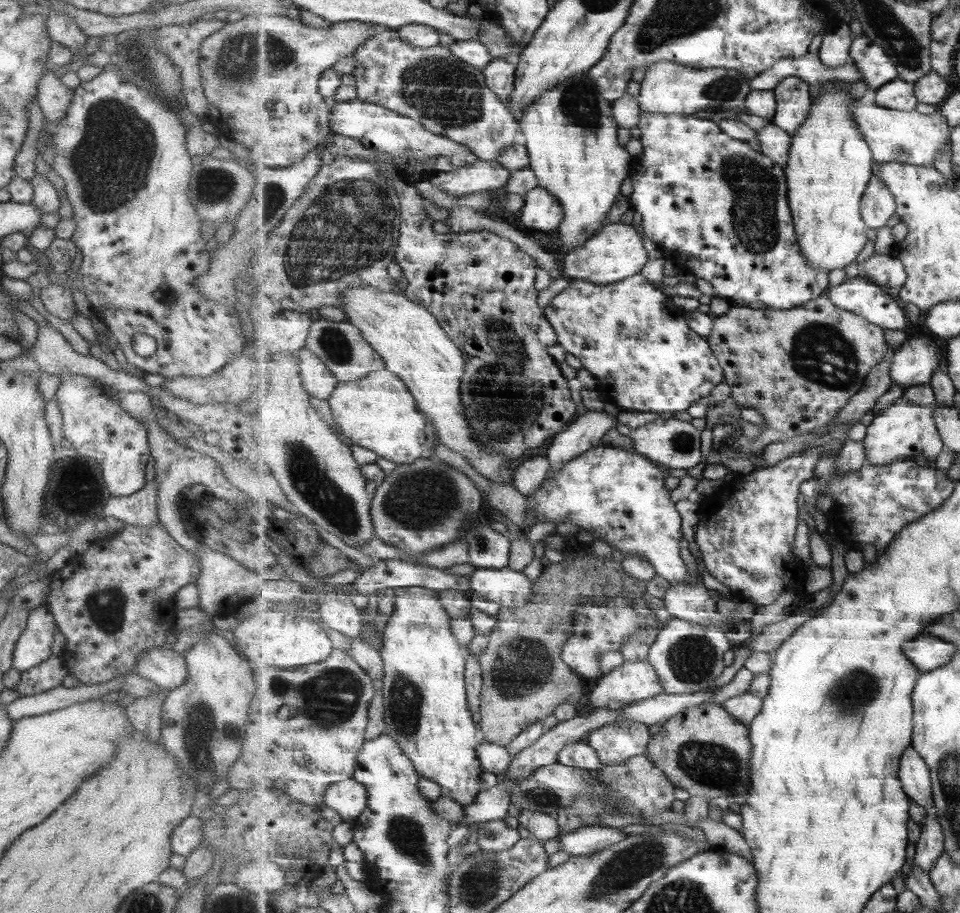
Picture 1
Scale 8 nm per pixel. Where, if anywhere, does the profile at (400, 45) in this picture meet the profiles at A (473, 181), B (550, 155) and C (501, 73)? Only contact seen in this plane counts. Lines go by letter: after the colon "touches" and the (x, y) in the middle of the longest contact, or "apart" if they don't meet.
A: touches (485, 160)
B: touches (516, 119)
C: touches (494, 90)

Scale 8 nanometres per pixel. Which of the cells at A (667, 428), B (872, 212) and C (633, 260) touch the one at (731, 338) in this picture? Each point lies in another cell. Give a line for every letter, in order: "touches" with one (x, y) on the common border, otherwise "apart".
A: apart
B: apart
C: apart

